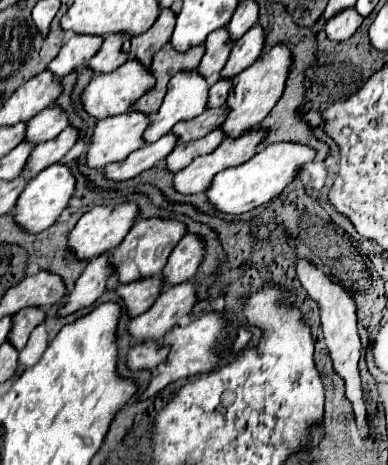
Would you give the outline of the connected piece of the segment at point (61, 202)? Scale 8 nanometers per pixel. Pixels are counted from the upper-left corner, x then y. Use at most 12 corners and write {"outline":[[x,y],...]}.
{"outline":[[68,166],[32,178],[14,206],[14,222],[40,234],[74,194]]}

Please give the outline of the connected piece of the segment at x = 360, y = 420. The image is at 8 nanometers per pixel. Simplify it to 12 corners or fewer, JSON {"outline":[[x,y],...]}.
{"outline":[[308,258],[296,276],[320,306],[324,342],[362,438],[370,436],[358,374],[356,304]]}

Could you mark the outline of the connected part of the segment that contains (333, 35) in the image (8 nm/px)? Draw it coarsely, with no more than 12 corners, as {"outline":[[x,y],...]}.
{"outline":[[354,8],[328,20],[326,36],[344,42],[360,28],[362,16]]}

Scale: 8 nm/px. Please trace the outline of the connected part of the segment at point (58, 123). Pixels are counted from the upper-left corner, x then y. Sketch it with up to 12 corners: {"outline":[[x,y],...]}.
{"outline":[[48,106],[26,122],[24,142],[56,138],[68,126],[66,112]]}

